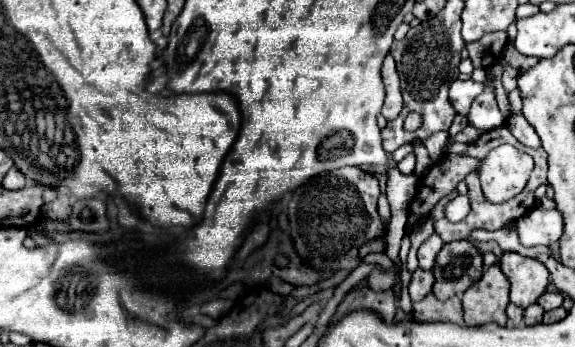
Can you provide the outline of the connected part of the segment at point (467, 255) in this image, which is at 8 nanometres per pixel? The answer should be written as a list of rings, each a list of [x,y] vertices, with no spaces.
[[[470,240],[444,244],[432,268],[436,282],[432,292],[438,300],[460,296],[482,278],[482,254]]]

